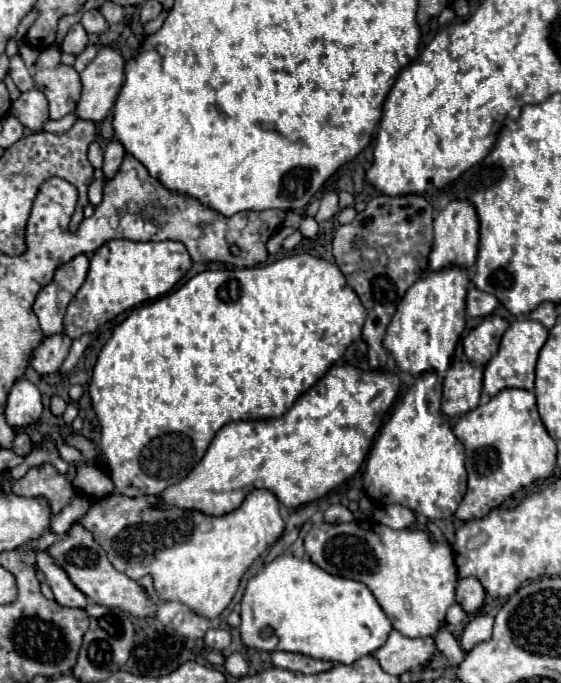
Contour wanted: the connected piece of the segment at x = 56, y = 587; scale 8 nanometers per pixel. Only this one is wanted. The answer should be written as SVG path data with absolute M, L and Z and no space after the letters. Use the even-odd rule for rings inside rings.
M37 552L37 566L43 570L53 594L55 594L55 602L59 606L67 606L67 608L85 608L87 606L87 596L83 596L83 592L79 592L71 580L67 580L67 574L55 564L55 560L51 560L51 556L47 556L47 552Z

